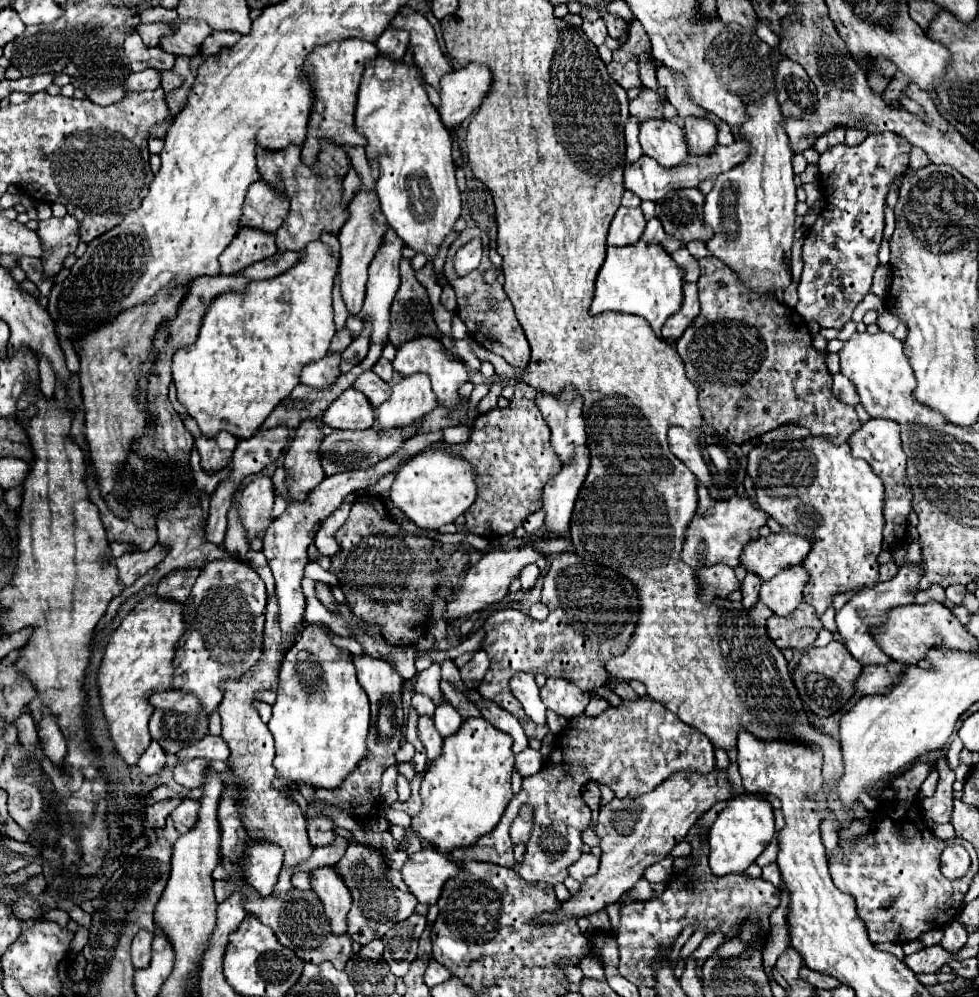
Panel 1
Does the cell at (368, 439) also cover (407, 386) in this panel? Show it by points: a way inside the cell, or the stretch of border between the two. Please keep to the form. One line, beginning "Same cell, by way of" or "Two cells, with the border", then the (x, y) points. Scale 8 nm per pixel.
Two cells, with the border (376, 427), (382, 431), (388, 429), (399, 429), (404, 428), (405, 426), (413, 424), (413, 422), (422, 419)

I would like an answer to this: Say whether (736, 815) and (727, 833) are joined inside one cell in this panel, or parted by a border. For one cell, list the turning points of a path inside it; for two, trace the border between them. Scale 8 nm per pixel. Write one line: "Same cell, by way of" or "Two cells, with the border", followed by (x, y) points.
Same cell, by way of (746, 819), (735, 830), (727, 832)

